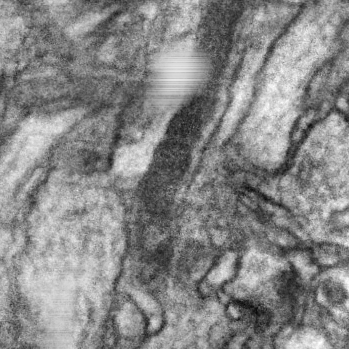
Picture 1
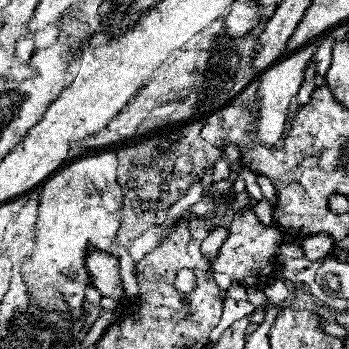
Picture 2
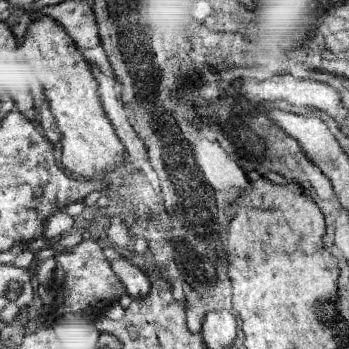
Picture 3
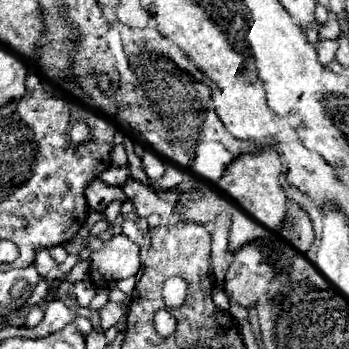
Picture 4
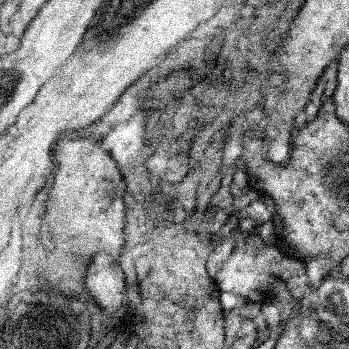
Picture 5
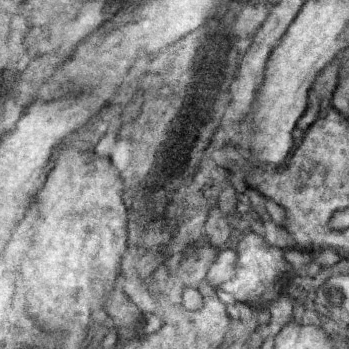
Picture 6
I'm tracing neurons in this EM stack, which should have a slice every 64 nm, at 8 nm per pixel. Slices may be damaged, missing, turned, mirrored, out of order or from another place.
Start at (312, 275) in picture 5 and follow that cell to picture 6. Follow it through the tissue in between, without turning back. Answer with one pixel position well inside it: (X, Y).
(328, 257)

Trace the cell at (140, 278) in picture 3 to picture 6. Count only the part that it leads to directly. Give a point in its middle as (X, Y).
(221, 271)

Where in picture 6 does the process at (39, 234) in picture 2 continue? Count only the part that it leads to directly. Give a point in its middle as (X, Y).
(82, 230)

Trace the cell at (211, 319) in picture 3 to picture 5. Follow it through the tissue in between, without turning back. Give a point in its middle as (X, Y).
(105, 282)

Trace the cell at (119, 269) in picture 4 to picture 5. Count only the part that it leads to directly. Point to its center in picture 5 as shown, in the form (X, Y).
(248, 274)

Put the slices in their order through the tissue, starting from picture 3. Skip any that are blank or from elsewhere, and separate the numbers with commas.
3, 1, 6, 2, 5, 4

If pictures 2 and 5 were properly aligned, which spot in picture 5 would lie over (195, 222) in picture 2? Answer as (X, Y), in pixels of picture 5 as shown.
(201, 242)

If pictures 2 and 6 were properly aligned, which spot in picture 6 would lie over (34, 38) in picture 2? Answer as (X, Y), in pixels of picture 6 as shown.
(28, 17)

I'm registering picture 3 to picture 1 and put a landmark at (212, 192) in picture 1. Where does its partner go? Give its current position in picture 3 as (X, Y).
(136, 192)

